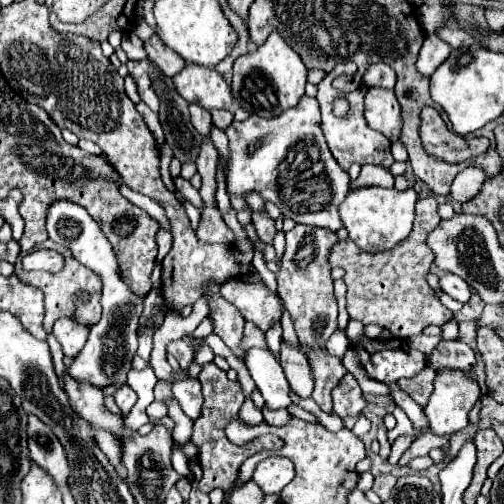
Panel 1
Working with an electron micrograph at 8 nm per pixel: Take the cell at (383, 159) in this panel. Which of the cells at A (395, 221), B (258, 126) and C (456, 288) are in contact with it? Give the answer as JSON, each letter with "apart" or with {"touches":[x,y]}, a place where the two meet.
{"A":"apart","B":{"touches":[326,139]},"C":"apart"}

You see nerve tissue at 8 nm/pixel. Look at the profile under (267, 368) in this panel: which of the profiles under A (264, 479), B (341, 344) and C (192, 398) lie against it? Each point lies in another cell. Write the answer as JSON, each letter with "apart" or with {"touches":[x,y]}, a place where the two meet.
{"A":"apart","B":"apart","C":"apart"}

